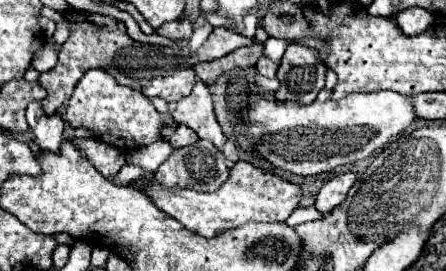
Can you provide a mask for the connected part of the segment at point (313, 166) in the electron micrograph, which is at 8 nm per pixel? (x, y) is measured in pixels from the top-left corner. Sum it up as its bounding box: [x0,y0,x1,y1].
[234,91,414,177]

